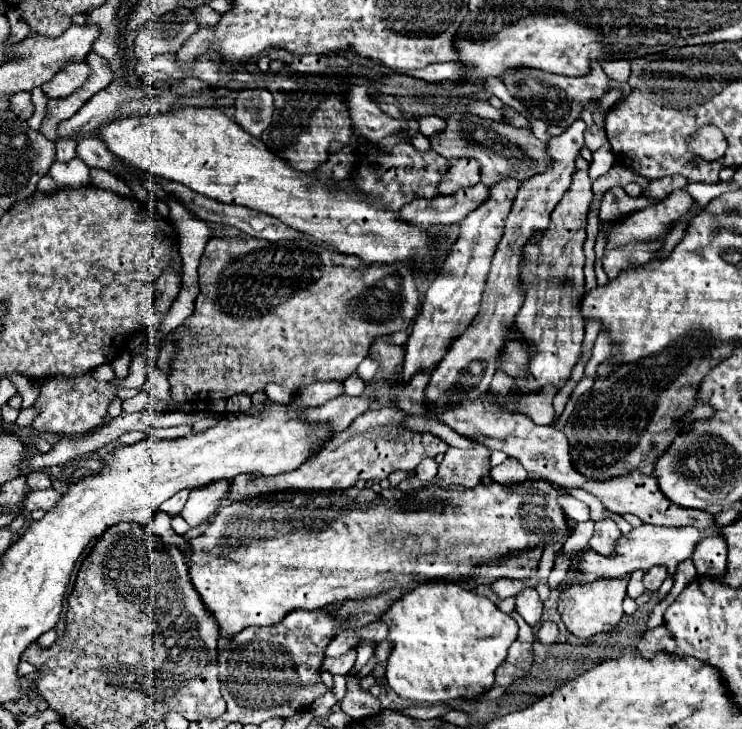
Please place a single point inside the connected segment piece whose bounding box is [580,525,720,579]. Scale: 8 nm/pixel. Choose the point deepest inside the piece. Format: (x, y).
(668, 546)

